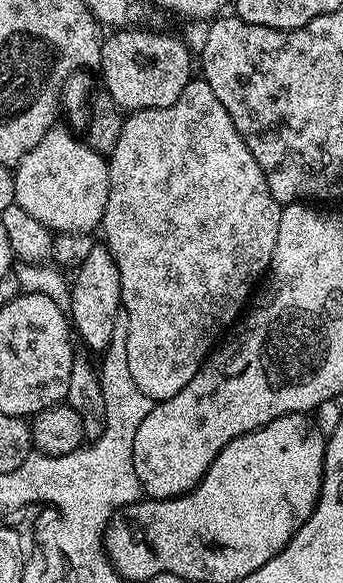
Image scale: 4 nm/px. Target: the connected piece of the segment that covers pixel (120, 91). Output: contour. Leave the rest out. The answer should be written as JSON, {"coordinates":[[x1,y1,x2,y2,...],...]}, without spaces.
{"coordinates":[[145,27,119,29,110,32,101,42,99,72,105,80,104,92,115,99,122,111,171,107,191,80,189,49,179,38,168,37,165,33,148,33]]}

